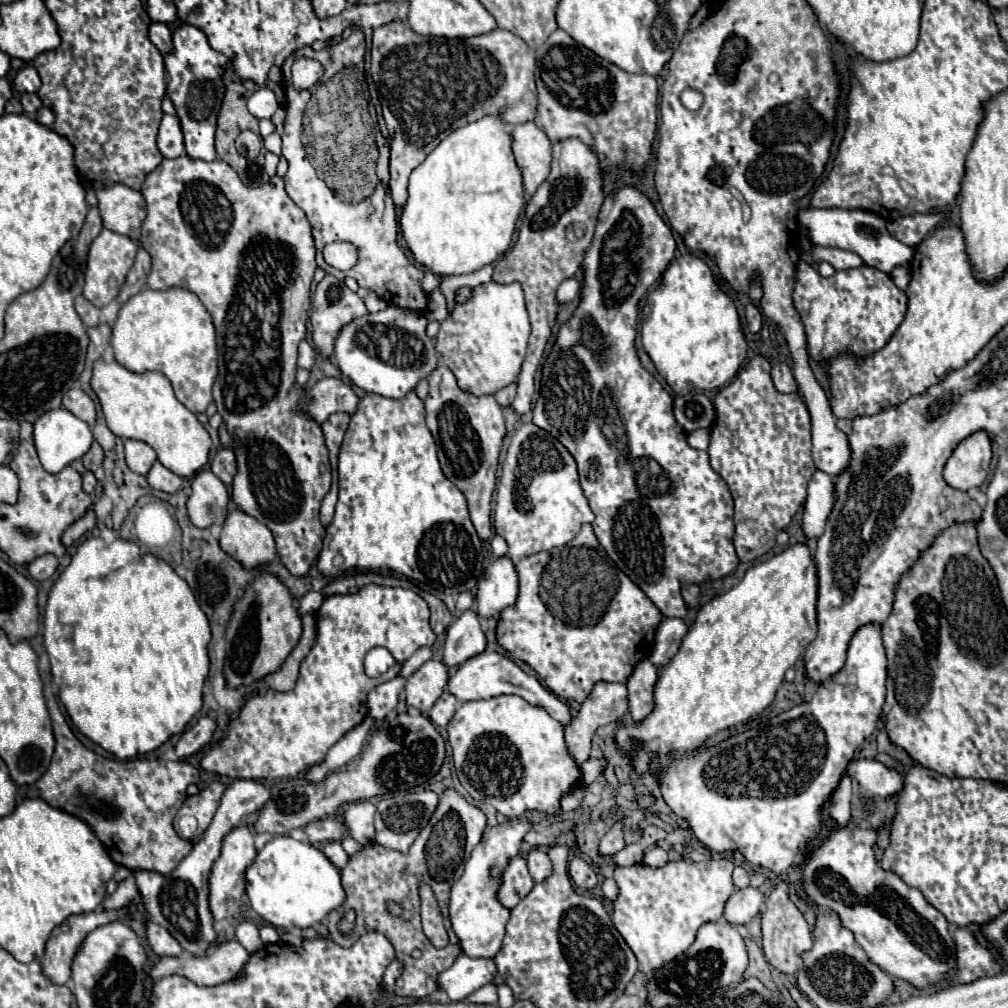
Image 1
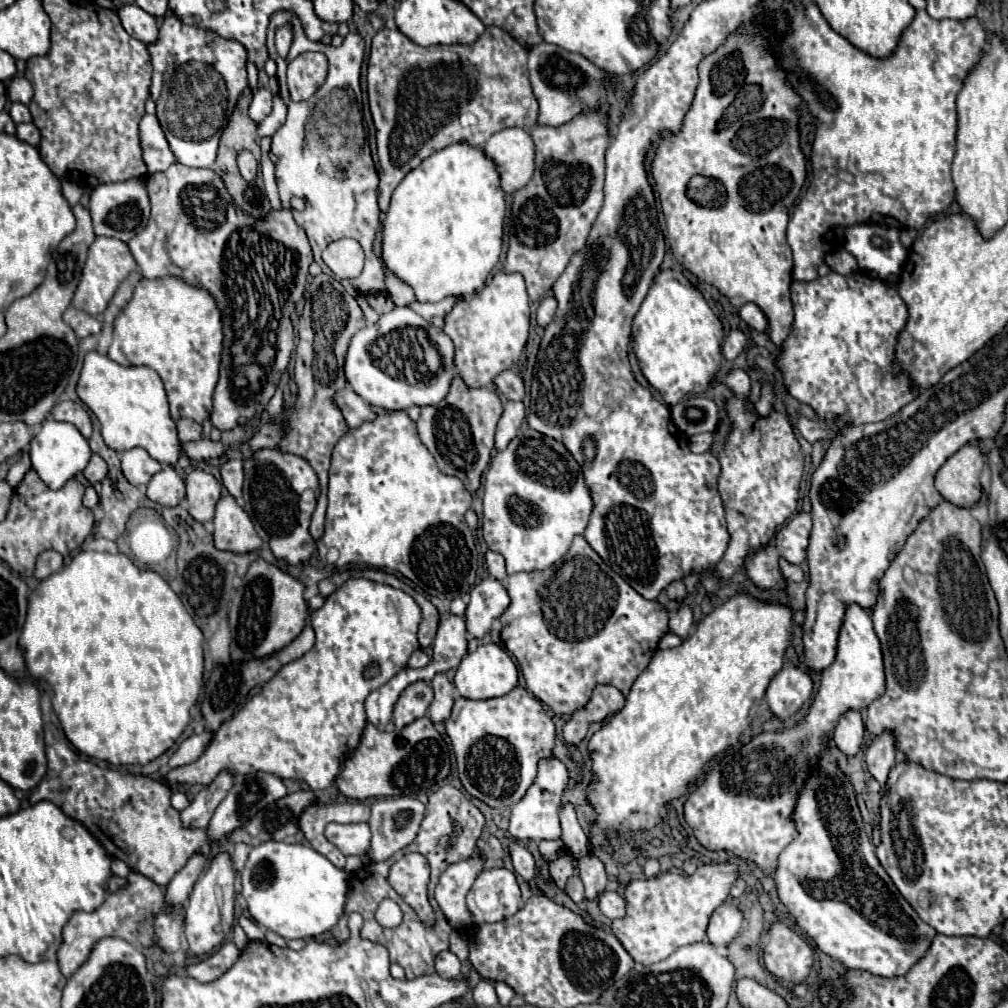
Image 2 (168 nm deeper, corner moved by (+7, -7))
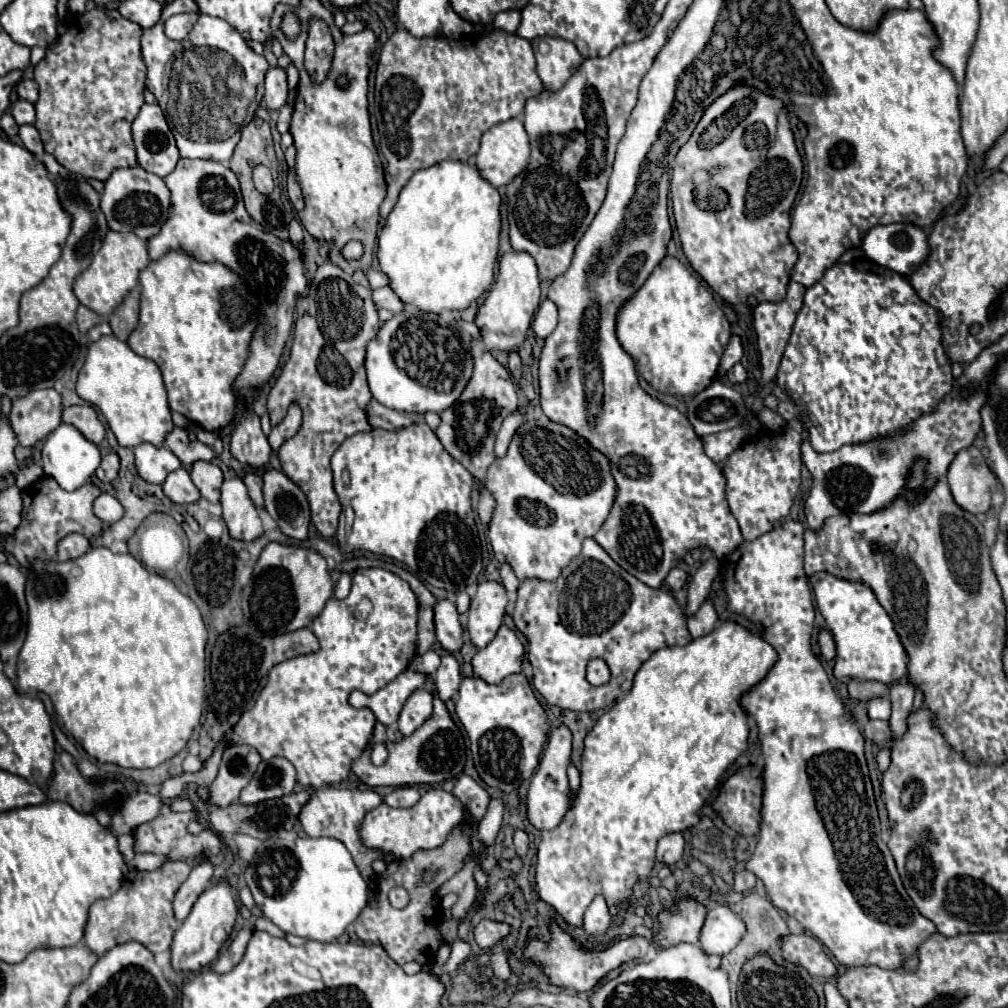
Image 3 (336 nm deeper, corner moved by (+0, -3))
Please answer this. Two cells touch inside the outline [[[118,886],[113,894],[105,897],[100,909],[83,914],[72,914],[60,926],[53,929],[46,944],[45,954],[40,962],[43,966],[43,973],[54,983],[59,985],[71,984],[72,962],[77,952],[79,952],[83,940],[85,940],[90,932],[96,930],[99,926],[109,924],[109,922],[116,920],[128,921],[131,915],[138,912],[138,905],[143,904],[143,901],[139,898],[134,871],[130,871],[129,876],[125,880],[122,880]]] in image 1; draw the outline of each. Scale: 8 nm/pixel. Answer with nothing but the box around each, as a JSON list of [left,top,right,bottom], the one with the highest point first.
[[102,871,139,910],[41,898,143,985]]

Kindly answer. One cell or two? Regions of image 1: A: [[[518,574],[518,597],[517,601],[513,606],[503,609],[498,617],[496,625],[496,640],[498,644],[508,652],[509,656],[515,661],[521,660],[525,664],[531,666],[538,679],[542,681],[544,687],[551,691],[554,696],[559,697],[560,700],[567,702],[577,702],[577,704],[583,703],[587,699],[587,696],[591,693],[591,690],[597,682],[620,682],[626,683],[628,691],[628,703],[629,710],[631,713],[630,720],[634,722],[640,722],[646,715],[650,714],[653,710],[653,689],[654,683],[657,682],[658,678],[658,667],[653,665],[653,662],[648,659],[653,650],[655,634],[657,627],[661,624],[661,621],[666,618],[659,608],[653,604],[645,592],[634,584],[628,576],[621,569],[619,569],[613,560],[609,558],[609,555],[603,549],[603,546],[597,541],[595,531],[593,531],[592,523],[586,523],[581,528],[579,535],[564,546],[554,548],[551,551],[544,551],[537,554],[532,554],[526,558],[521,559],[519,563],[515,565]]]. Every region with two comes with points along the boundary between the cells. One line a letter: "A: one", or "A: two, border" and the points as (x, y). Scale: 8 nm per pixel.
A: two, border (647, 659), (643, 659), (633, 669), (626, 682)

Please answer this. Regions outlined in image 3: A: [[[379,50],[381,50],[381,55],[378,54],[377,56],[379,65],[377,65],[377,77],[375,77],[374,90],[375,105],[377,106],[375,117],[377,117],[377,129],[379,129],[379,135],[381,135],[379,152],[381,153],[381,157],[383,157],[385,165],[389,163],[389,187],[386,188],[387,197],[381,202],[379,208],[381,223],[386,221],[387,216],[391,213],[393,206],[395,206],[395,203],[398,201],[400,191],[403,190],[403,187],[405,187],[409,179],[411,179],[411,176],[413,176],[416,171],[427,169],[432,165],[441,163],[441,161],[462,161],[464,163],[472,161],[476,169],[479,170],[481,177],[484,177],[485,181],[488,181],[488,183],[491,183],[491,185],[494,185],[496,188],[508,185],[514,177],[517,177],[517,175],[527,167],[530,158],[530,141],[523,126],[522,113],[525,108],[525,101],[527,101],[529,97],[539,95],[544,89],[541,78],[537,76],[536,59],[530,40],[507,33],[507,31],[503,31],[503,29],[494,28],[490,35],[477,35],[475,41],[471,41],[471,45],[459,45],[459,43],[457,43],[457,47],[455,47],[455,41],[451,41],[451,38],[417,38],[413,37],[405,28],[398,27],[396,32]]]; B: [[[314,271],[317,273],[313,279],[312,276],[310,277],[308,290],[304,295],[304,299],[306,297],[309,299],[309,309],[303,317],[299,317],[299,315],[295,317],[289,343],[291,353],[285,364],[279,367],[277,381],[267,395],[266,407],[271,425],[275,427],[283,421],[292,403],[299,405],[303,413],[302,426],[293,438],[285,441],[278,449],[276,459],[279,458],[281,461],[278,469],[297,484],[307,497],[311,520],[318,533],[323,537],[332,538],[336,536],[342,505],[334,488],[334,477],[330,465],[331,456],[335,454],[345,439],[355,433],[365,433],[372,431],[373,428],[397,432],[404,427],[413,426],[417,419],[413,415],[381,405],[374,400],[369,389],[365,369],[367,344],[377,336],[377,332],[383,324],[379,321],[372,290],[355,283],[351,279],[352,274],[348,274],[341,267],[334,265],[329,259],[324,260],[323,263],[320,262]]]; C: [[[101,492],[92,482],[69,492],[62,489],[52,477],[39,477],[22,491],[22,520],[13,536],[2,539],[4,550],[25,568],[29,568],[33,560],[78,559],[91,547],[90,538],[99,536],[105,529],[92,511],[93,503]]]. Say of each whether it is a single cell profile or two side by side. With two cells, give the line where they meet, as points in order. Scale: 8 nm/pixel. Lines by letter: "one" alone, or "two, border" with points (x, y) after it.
A: two, border (521, 118), (513, 116), (493, 124), (480, 137), (478, 148), (474, 153), (472, 161)
B: two, border (373, 400), (368, 403), (366, 408), (367, 420), (373, 427)
C: two, border (89, 538), (80, 532), (67, 534), (57, 544), (56, 553), (58, 559)

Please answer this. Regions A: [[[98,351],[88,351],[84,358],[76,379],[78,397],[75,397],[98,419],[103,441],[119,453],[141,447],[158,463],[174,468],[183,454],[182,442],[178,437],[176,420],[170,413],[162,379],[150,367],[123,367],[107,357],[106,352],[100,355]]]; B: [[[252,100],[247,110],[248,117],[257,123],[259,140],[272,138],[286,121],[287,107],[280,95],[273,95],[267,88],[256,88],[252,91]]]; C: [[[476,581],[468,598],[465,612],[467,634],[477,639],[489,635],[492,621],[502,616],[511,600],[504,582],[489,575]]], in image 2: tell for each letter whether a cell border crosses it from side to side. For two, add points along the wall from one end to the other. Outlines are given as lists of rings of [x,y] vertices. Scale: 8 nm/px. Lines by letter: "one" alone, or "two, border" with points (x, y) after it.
A: one
B: two, border (273, 97), (271, 110), (257, 123)
C: one

